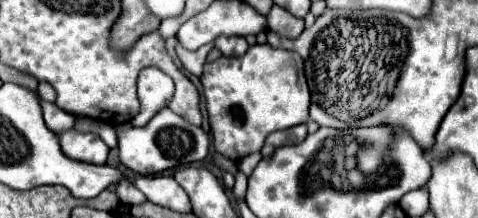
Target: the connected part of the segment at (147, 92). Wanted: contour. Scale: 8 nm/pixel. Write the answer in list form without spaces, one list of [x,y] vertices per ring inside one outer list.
[[[144,67],[138,77],[138,97],[142,109],[130,123],[136,127],[146,125],[160,109],[168,107],[172,95],[174,95],[174,81],[160,69]]]

